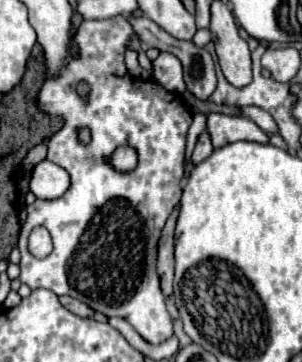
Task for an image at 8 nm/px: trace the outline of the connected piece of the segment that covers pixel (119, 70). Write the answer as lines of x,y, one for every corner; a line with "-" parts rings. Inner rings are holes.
114,16
100,22
84,20
70,40
70,44
78,46
78,56
70,54
66,66
56,76
46,74
44,78
44,84
38,92
40,112
62,116
66,120
62,130
48,140
48,160
68,170
70,188
56,200
36,200
28,206
28,218
22,224
18,240
22,254
20,282
28,284
32,290
48,288
58,296
68,294
106,316
120,316
128,320
146,342
160,344
172,336
172,318
168,316
156,276
156,244
160,240
166,218
180,202
186,132
192,124
192,114
182,98
176,98
158,82
134,78
126,70
124,54
128,50
130,38
134,36
136,32
124,16
-
80,82
86,82
90,86
90,96
86,102
76,92
76,86
-
80,128
88,128
92,132
88,146
78,142
-
118,146
130,146
138,152
138,166
134,170
120,172
108,162
108,156
112,156
-
36,226
44,226
54,242
52,254
44,260
34,258
26,248
28,234

